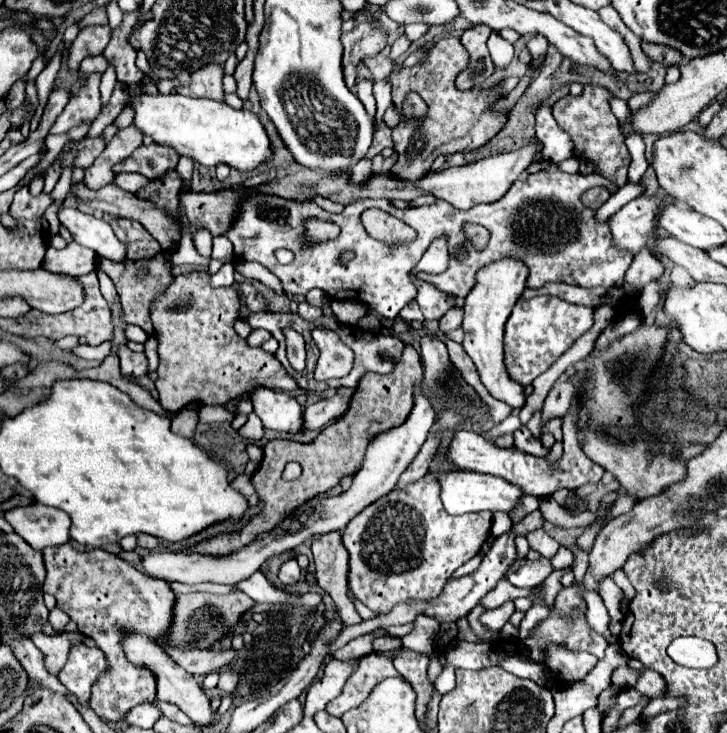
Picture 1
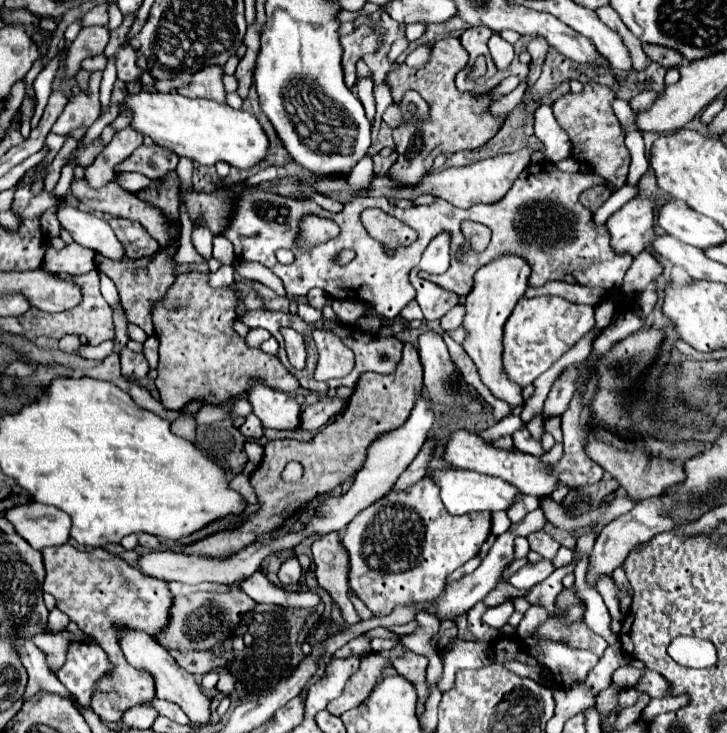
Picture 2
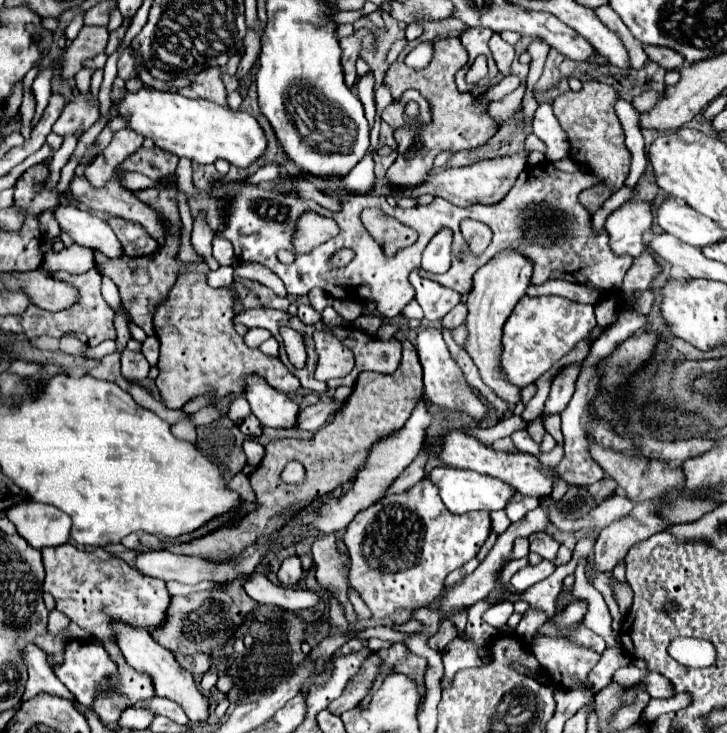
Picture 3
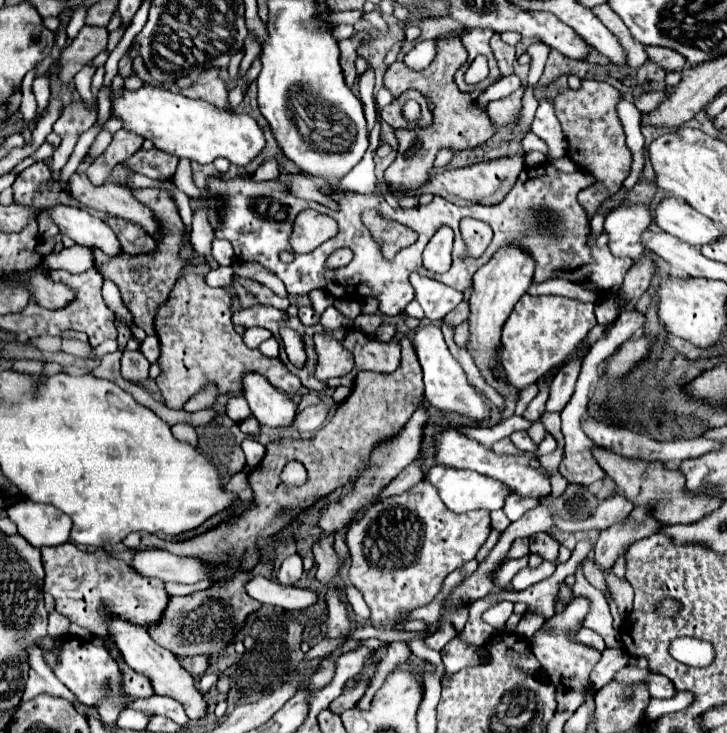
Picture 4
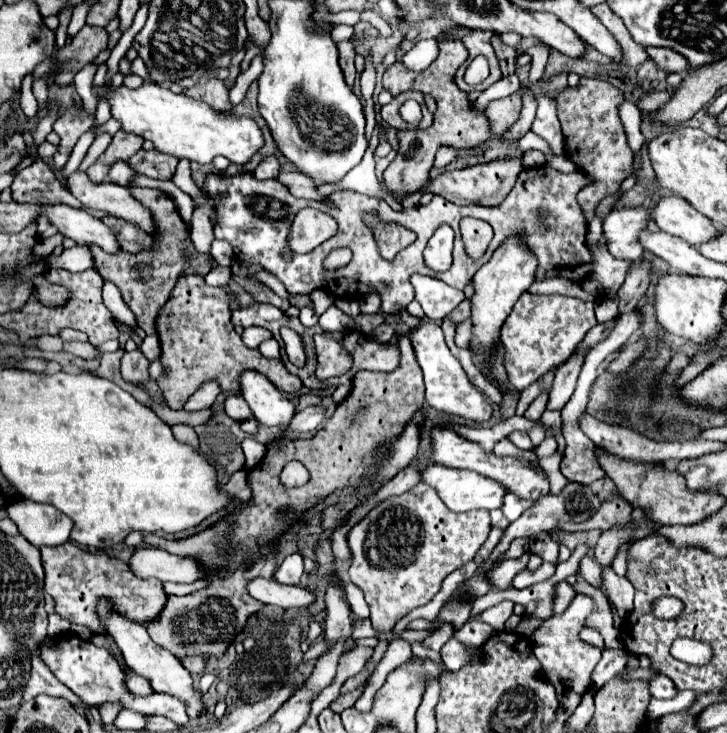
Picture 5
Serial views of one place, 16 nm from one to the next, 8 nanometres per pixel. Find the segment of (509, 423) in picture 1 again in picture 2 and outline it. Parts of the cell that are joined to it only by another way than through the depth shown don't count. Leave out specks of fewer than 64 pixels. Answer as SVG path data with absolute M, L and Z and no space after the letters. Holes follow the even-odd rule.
M510 414L506 420L502 420L502 422L498 422L496 426L492 426L490 430L484 430L484 432L478 432L478 436L482 436L484 440L488 440L488 442L494 442L496 438L500 438L500 436L504 436L504 434L514 434L518 428L522 428L524 424L520 422L520 418L518 416L514 416L514 414Z

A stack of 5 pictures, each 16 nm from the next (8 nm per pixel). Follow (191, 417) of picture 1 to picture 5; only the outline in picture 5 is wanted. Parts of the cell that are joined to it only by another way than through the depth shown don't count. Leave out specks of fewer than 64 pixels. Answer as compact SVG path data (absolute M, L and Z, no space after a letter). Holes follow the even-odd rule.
M176 424L176 426L172 426L172 434L176 436L176 440L180 440L184 444L190 444L194 450L198 450L198 436L196 436L192 426L188 426L188 424Z

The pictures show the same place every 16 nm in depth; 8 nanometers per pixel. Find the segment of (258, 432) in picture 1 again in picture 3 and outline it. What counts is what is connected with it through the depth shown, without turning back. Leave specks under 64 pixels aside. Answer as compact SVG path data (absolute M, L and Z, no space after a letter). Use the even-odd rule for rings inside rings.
M250 414L250 416L244 420L244 424L240 426L240 432L246 434L248 438L258 438L258 436L262 434L262 424L260 424L260 420L258 420L254 414Z

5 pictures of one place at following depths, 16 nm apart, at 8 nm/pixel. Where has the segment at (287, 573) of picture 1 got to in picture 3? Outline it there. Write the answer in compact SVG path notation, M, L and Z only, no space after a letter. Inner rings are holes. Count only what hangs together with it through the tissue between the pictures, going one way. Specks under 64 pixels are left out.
M290 556L282 562L280 570L278 570L278 580L284 584L284 586L292 586L292 584L298 584L302 578L302 566L300 566L300 560L298 556Z

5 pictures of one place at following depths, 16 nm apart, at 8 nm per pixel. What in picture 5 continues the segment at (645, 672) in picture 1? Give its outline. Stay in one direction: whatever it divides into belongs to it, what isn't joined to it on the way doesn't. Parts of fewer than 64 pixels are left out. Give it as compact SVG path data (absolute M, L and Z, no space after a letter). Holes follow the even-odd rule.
M662 674L652 676L652 678L648 680L648 684L650 684L650 694L652 694L652 698L672 698L672 696L678 694L678 690L676 690L676 686L672 684L672 680L668 680L668 678L662 676Z

